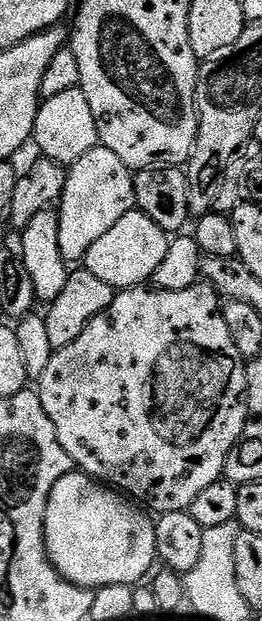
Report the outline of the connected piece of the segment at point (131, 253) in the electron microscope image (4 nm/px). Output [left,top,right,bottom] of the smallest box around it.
[84,210,171,291]

